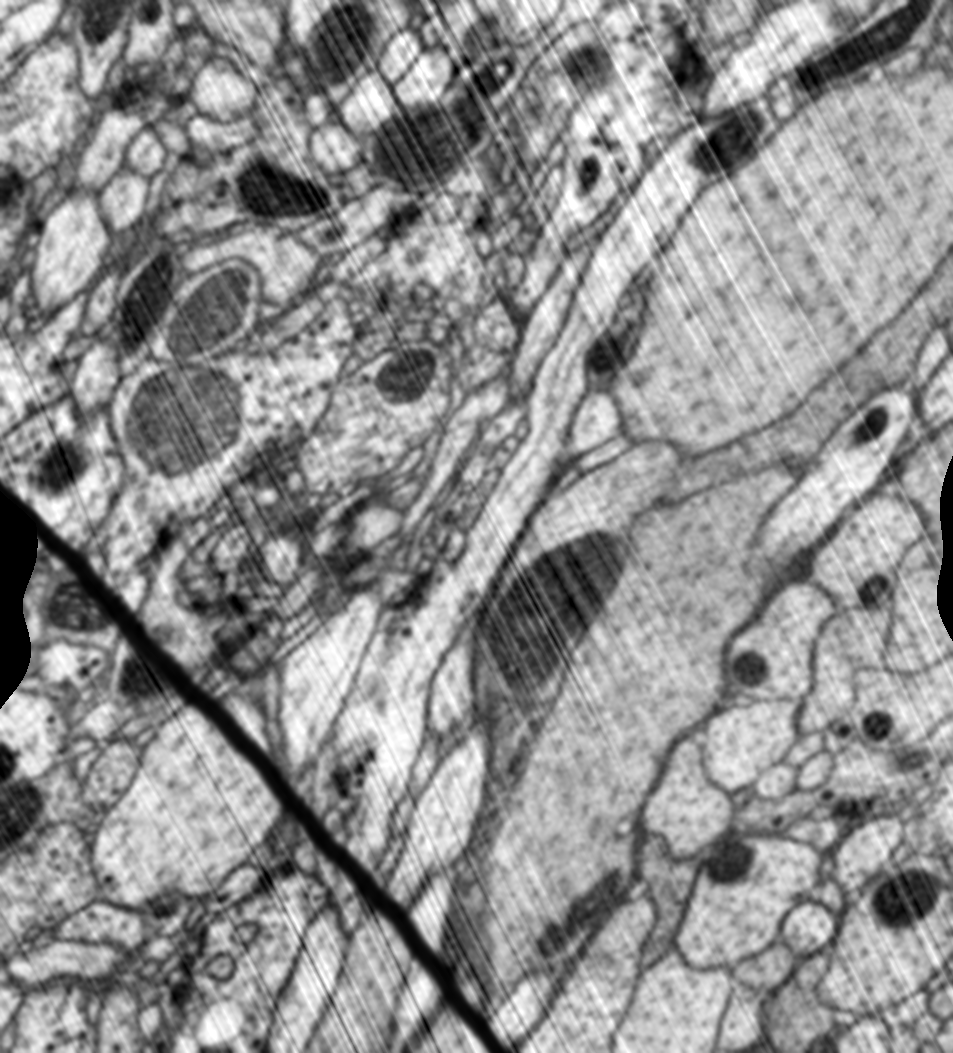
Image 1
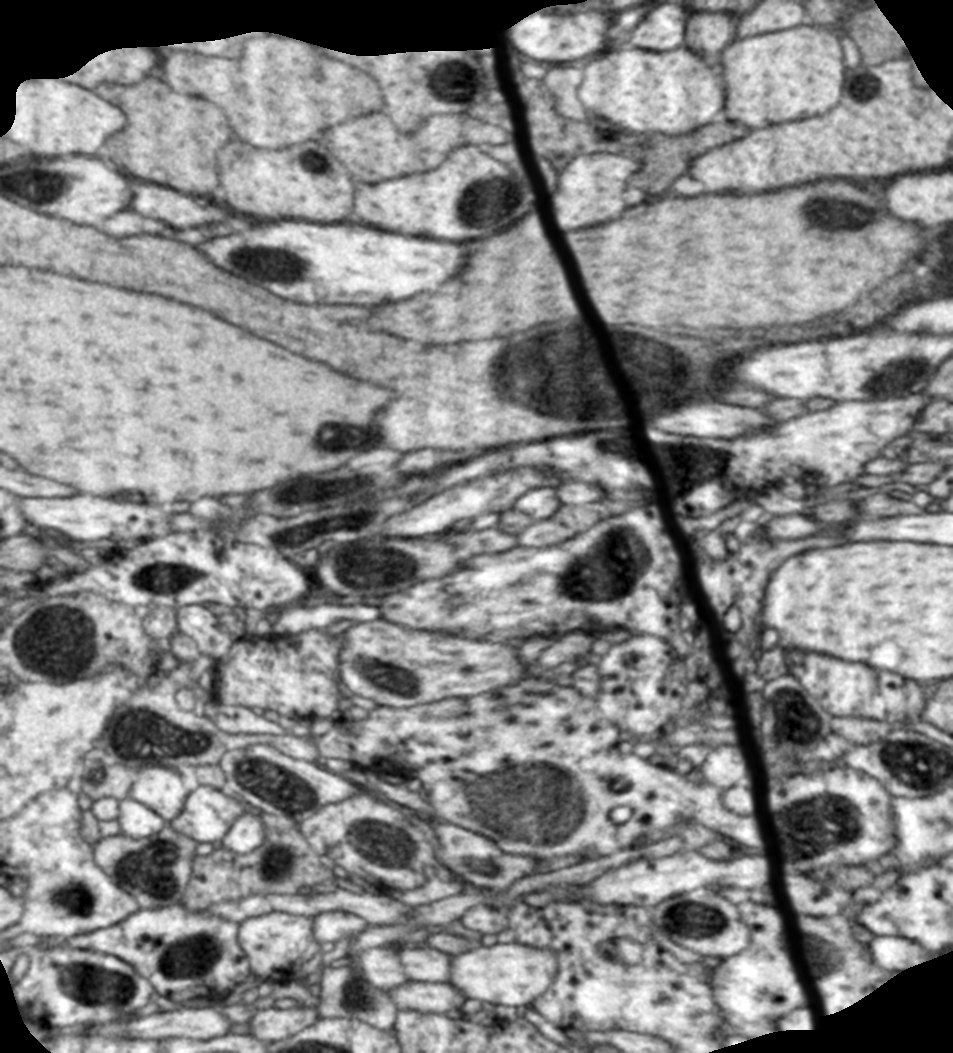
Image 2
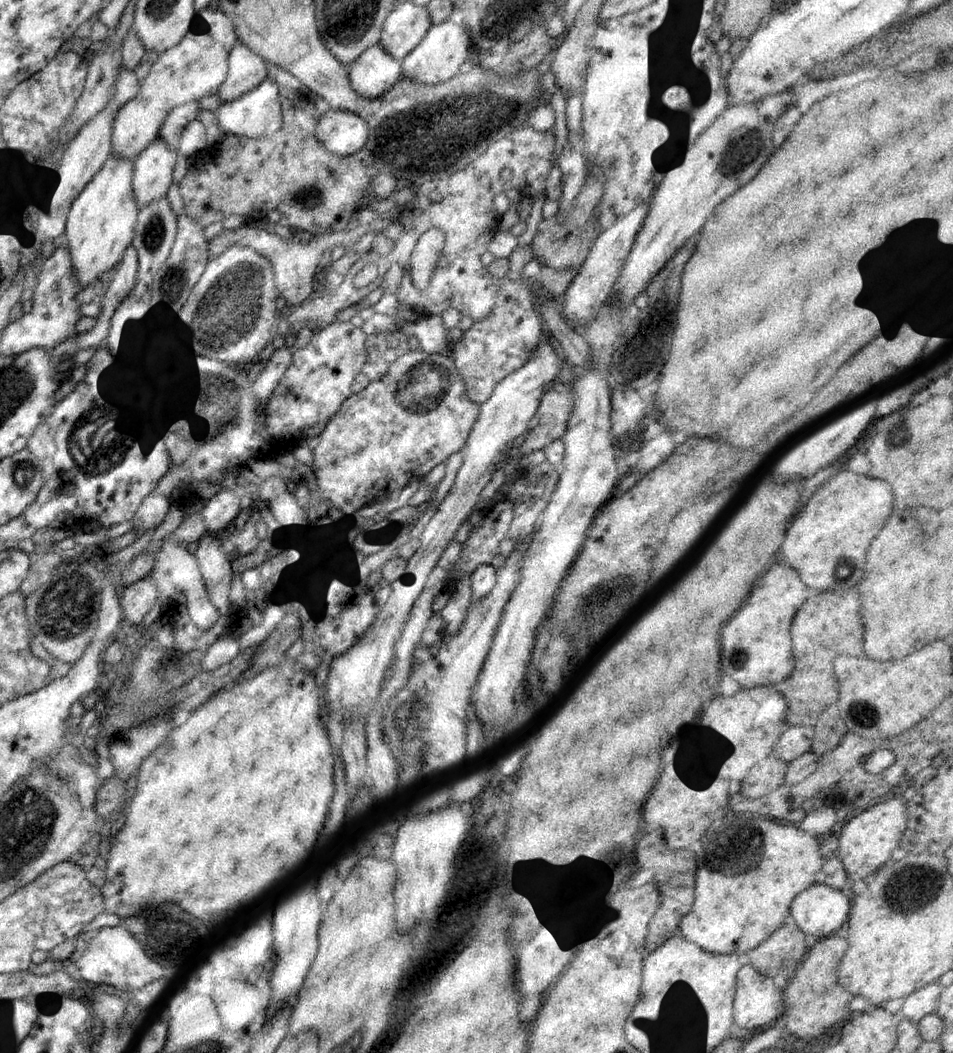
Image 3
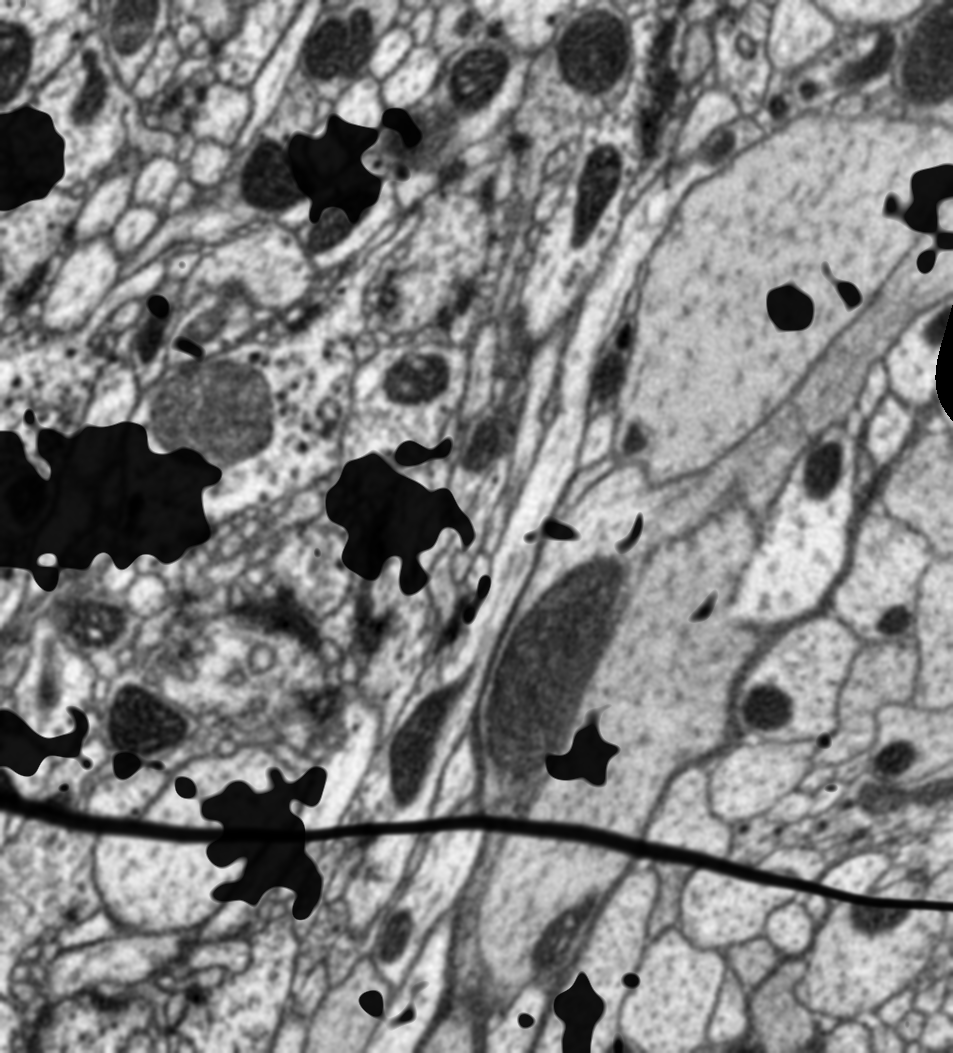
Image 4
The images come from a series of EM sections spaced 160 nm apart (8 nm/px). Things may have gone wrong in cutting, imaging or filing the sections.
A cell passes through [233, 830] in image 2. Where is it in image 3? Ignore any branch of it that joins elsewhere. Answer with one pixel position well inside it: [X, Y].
[342, 133]

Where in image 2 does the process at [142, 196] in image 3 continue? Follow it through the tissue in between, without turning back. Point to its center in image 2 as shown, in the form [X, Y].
[426, 963]

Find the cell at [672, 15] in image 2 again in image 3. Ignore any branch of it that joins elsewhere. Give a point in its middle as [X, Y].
[822, 911]

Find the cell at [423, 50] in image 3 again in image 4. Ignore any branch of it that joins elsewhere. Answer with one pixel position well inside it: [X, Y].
[415, 78]

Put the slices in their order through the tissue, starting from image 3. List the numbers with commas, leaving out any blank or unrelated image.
3, 1, 4, 2

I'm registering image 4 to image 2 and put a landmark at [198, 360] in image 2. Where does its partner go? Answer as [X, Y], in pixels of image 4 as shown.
[746, 377]

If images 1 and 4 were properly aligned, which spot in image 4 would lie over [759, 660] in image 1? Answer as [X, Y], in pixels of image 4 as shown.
[779, 696]

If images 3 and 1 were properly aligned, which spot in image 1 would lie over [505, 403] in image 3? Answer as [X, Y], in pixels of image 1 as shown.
[480, 386]

